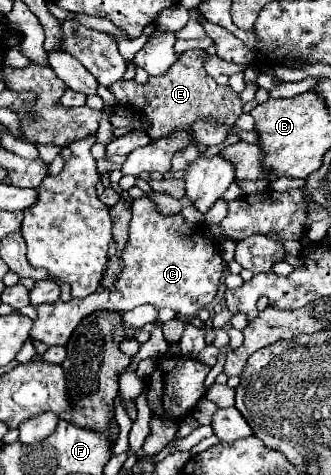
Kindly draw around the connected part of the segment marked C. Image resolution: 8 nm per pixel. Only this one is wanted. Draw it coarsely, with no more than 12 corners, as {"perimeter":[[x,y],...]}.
{"perimeter":[[135,199],[107,291],[37,305],[33,341],[65,345],[81,317],[151,303],[193,317],[223,277],[217,245]]}

